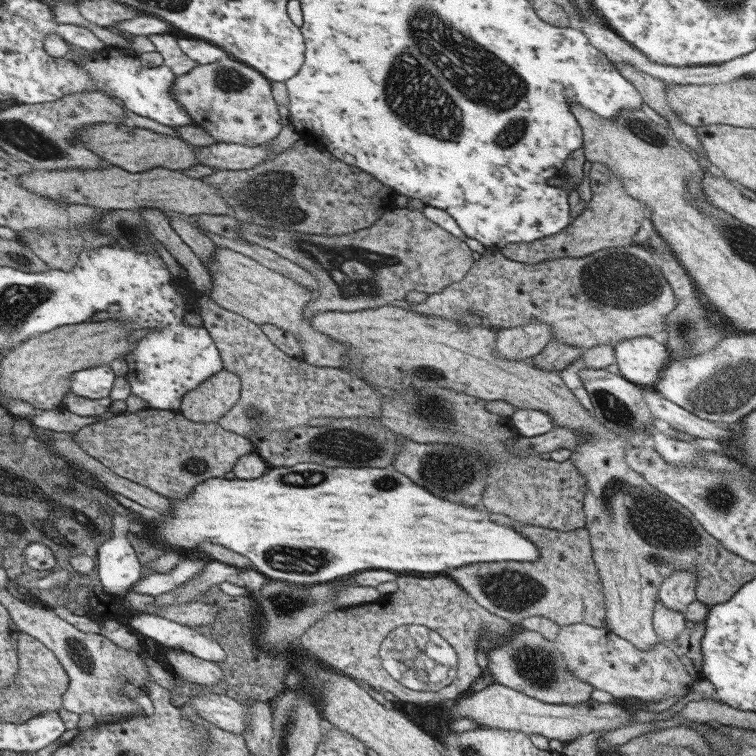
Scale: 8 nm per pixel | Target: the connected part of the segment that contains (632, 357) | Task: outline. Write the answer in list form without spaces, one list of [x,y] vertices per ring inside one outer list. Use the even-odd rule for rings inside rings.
[[[625,338],[613,344],[613,356],[619,376],[631,384],[653,386],[659,372],[669,362],[669,350],[651,338]]]

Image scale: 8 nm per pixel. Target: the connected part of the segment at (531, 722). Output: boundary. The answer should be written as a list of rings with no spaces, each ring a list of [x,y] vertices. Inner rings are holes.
[[[491,684],[479,692],[473,692],[467,698],[457,700],[455,704],[451,704],[451,710],[447,712],[447,716],[451,718],[471,718],[475,720],[481,728],[505,728],[505,730],[515,730],[515,732],[523,732],[523,734],[541,734],[547,740],[559,740],[561,744],[565,744],[567,740],[575,740],[583,734],[589,732],[609,732],[621,726],[627,726],[629,716],[633,712],[625,710],[621,706],[613,704],[599,704],[595,700],[587,700],[585,704],[579,706],[559,706],[559,704],[545,704],[541,700],[535,700],[523,692],[517,692],[513,688],[507,688],[503,684]]]

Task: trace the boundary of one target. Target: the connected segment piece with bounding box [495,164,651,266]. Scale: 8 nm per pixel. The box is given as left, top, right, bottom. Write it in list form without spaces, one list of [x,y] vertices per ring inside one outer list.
[[[591,164],[587,172],[589,188],[591,188],[591,200],[585,204],[583,212],[561,232],[555,236],[545,236],[535,242],[527,244],[507,244],[501,250],[495,250],[503,254],[509,260],[521,262],[521,264],[541,264],[541,262],[551,262],[551,260],[563,260],[563,258],[583,258],[591,256],[603,248],[619,248],[619,246],[629,246],[631,236],[635,234],[635,222],[641,224],[643,218],[649,218],[649,210],[645,204],[637,202],[635,198],[627,196],[621,192],[623,180],[615,178],[613,174],[607,172],[605,166],[601,164]]]

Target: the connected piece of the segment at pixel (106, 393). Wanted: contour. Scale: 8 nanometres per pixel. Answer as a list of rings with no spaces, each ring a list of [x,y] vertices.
[[[109,364],[79,370],[71,376],[71,390],[67,396],[81,396],[85,400],[103,400],[111,396],[115,382],[117,378],[113,376]]]

